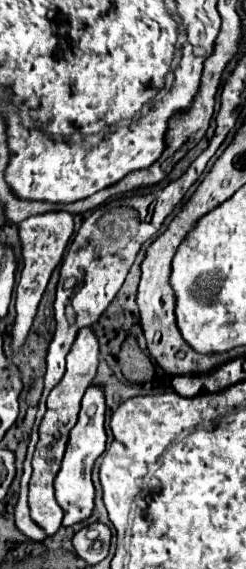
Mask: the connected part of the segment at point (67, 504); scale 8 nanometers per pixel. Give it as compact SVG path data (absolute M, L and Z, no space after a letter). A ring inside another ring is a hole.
M91 386L81 402L81 412L75 428L69 434L65 458L61 470L55 478L55 500L63 510L63 526L73 526L87 520L95 508L95 488L91 482L91 470L95 460L103 454L107 434L105 434L105 398L101 386Z

